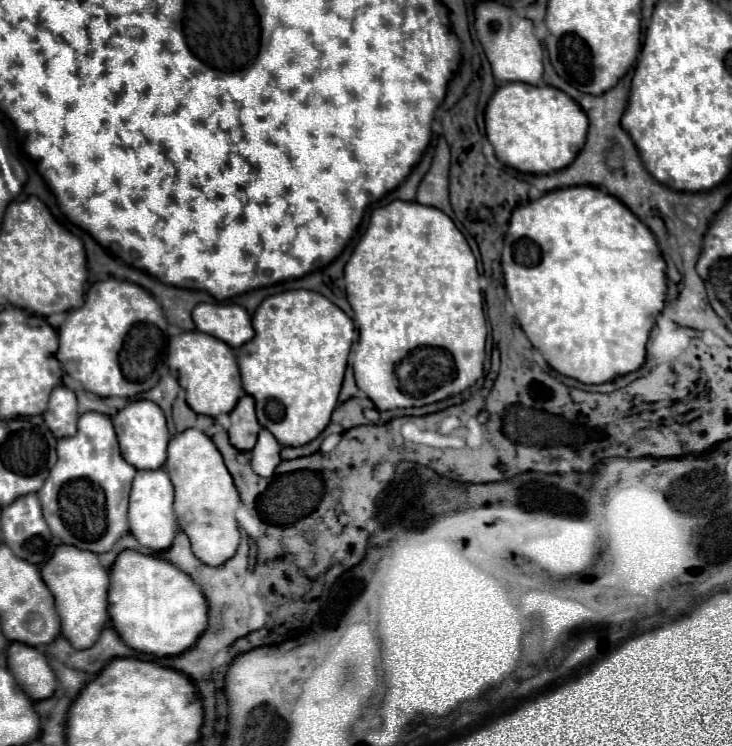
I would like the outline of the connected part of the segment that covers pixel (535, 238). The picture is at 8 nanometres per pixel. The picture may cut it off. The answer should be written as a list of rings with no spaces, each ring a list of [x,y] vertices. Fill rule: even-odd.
[[[571,186],[519,206],[505,234],[501,264],[515,316],[553,370],[583,384],[603,384],[643,366],[649,332],[665,302],[665,260],[653,232],[615,196],[593,186]]]

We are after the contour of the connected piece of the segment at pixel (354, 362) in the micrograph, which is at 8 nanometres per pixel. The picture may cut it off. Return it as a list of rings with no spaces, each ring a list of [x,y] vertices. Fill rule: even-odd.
[[[395,200],[371,214],[367,232],[345,266],[345,284],[347,300],[355,312],[355,330],[359,332],[350,362],[359,390],[369,396],[377,410],[433,404],[461,394],[483,376],[487,324],[477,278],[477,260],[465,236],[445,212]]]

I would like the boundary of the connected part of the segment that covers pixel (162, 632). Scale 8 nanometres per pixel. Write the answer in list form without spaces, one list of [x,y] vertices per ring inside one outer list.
[[[123,550],[111,566],[109,614],[123,642],[141,654],[179,656],[207,628],[207,600],[193,578],[167,560],[135,550]]]

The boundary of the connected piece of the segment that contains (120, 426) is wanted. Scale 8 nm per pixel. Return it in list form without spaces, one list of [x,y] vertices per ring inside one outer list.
[[[135,400],[129,402],[123,410],[119,410],[113,418],[113,426],[117,432],[121,456],[125,462],[135,466],[137,470],[157,470],[163,468],[167,460],[167,442],[169,442],[169,430],[165,416],[161,408],[151,400]]]

